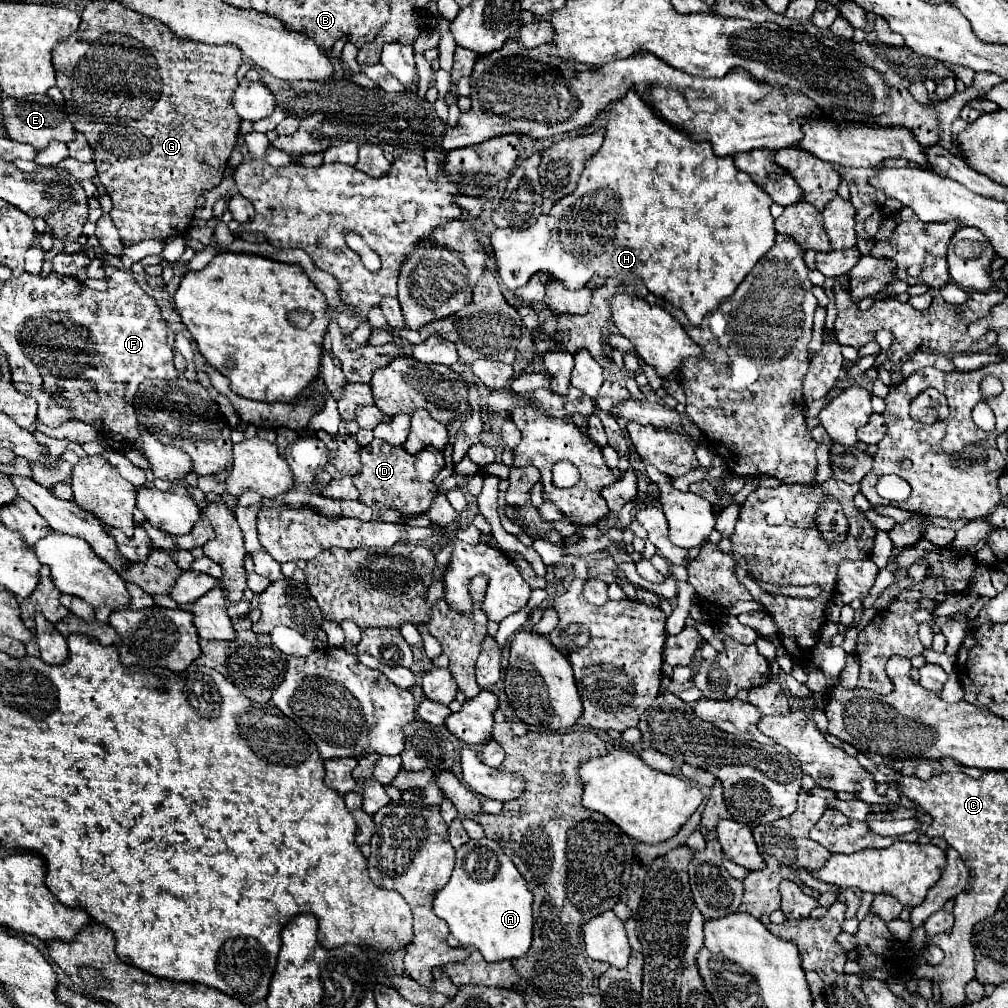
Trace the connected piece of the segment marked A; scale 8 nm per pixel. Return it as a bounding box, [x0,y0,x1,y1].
[433,838,533,962]

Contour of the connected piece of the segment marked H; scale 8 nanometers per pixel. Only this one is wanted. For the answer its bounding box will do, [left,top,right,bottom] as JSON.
[489,92,775,326]

